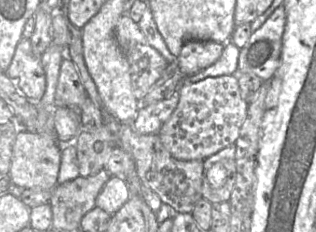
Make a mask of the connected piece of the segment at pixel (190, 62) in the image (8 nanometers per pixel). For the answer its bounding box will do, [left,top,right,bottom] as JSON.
[177,40,223,76]

